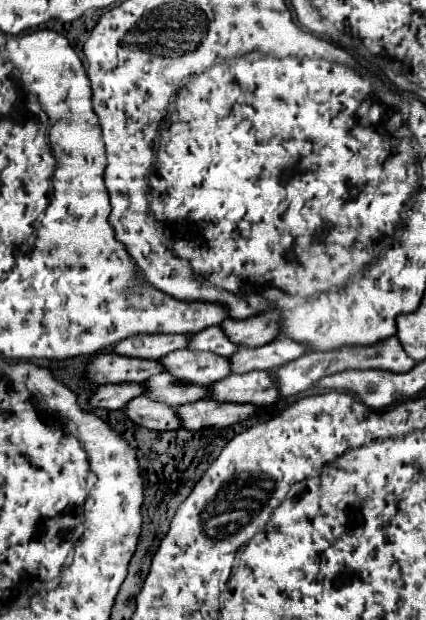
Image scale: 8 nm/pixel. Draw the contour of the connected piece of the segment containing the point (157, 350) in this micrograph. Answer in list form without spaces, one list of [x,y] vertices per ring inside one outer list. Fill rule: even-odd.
[[[136,334],[114,344],[114,352],[120,356],[158,360],[172,350],[186,348],[186,344],[188,336],[184,334]]]

